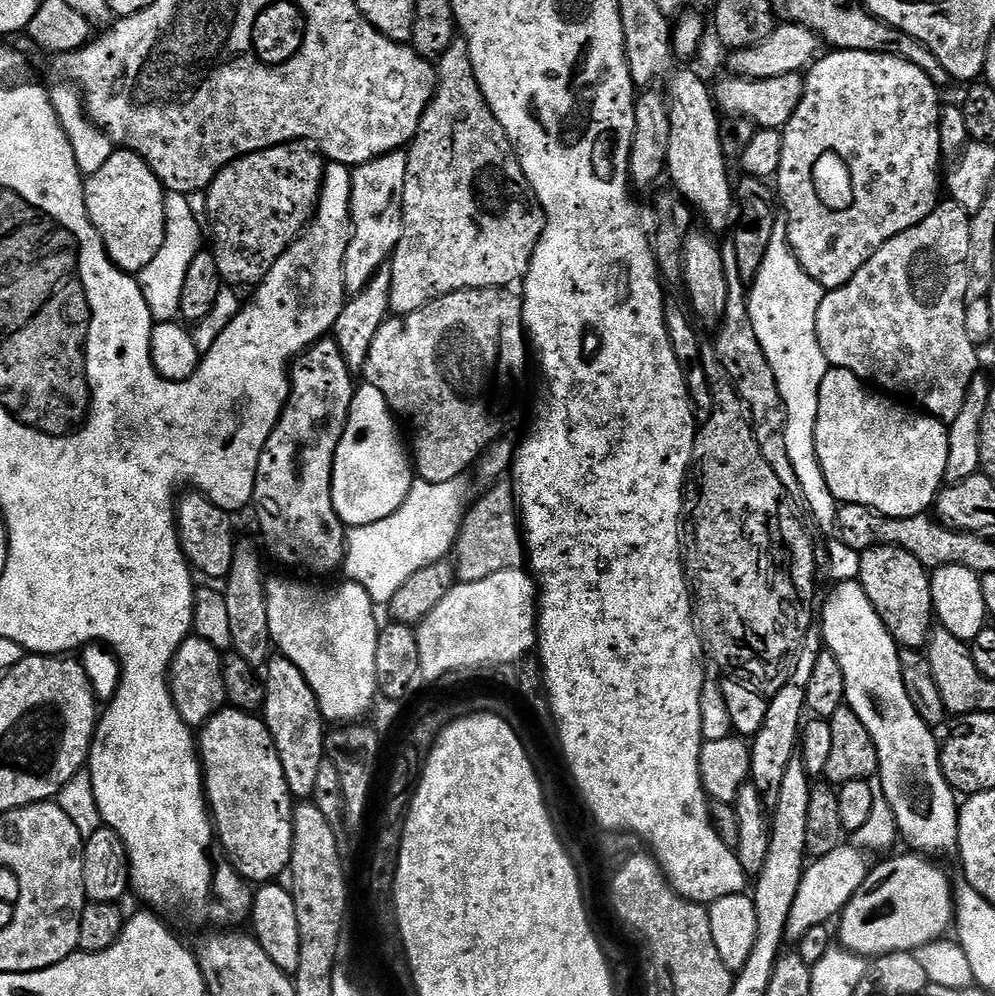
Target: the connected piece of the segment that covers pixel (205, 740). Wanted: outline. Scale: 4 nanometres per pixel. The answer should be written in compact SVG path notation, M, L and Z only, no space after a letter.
M231 706L221 707L203 725L198 736L198 755L204 780L204 791L210 809L218 844L224 847L227 863L239 876L256 886L263 886L285 875L292 863L292 810L294 797L282 770L280 755L268 725L259 715L242 712Z

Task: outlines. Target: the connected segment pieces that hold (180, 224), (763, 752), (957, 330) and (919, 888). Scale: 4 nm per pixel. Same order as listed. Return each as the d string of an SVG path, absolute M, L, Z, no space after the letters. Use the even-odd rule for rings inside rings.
M172 194L164 201L163 242L154 258L138 274L140 289L146 298L149 317L156 322L172 322L180 316L180 302L189 266L201 251L200 220L187 195Z
M795 669L790 677L790 682L786 682L773 697L769 699L766 716L763 720L763 726L759 732L752 738L750 744L751 770L750 778L757 790L760 792L761 801L765 809L773 809L779 796L781 780L789 760L794 756L800 725L802 719L802 708L806 700L805 688L812 681L811 669ZM792 683L792 684L788 684Z
M957 206L949 207L950 208L940 208L937 212L930 213L925 220L917 219L915 221L917 224L914 228L908 228L905 232L897 231L895 234L892 234L897 234L897 236L889 235L887 239L883 241L885 244L882 245L880 249L877 247L875 251L865 259L864 263L853 271L856 272L853 276L851 273L843 284L833 287L831 289L832 293L825 291L823 295L821 295L818 314L816 315L818 342L822 346L824 356L828 359L831 367L850 370L857 378L867 382L869 385L875 386L881 393L891 394L896 398L905 396L906 399L913 400L913 402L908 402L919 406L927 415L937 418L947 417L946 414L948 411L951 413L953 410L959 409L964 401L965 393L968 391L969 381L978 368L976 367L976 351L978 351L978 348L977 345L972 342L970 334L967 333L967 310L963 302L964 290L968 287L970 275L968 257L970 254L970 216L963 208Z
M904 854L904 868L903 870L898 870L897 872L887 873L883 877L884 881L881 882L877 888L872 888L869 890L861 890L853 895L852 899L848 901L842 912L838 916L838 921L840 921L840 940L839 943L843 945L848 952L855 954L857 957L860 956L872 956L871 958L879 958L881 956L887 956L889 954L912 954L921 948L925 948L928 944L933 943L945 935L944 932L953 927L954 924L954 888L950 883L948 885L948 876L939 868L939 863L933 862L931 859L925 858L920 854Z

